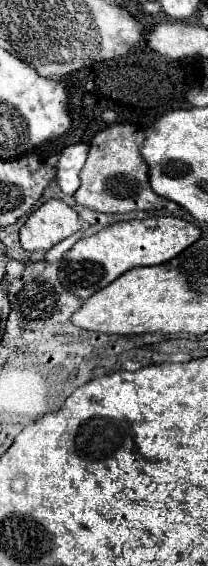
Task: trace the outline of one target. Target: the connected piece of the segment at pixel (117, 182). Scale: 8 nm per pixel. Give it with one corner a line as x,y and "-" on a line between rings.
113,124
97,132
91,140
91,150
85,166
79,172
81,186
75,192
77,206
85,206
97,212
131,212
131,210
157,210
163,208
167,200
159,198
151,186
139,146
145,134
135,124

